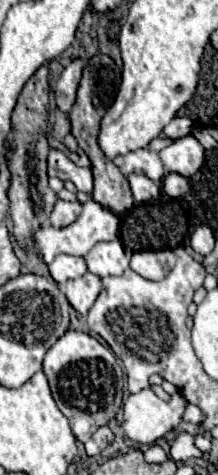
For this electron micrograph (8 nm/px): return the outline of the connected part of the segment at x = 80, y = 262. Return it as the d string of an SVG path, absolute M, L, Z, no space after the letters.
M62 254L62 256L56 256L52 264L48 264L50 268L50 274L52 278L58 282L58 284L64 284L66 280L70 278L78 278L86 272L86 264L84 264L84 258L82 256L68 256L68 254Z

